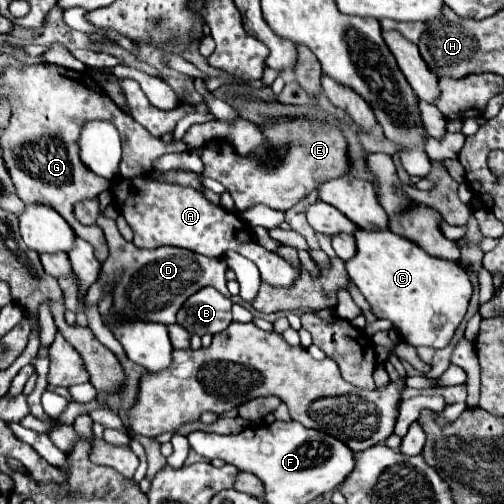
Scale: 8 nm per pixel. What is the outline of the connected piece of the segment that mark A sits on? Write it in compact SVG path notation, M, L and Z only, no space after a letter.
M140 174L134 178L118 176L112 186L112 198L118 206L120 214L134 230L134 244L138 248L160 248L160 246L178 246L208 258L218 258L226 250L236 250L238 254L252 260L264 282L272 286L290 286L296 280L298 270L292 268L278 254L262 248L254 242L252 232L246 222L242 222L236 214L226 212L220 206L214 206L204 198L202 192L194 188L184 188L178 184L166 184L154 180L150 174Z

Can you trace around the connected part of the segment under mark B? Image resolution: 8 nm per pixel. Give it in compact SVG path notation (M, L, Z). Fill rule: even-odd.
M206 286L192 294L178 310L178 324L190 334L218 334L232 322L232 302L218 290Z

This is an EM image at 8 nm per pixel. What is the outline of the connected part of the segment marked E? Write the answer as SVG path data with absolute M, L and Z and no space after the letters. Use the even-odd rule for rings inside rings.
M306 118L256 126L264 134L266 142L248 156L240 156L224 138L212 138L200 148L200 158L204 162L202 174L226 186L238 212L244 212L254 204L266 204L274 210L288 210L324 178L342 176L350 170L348 142L340 126Z

